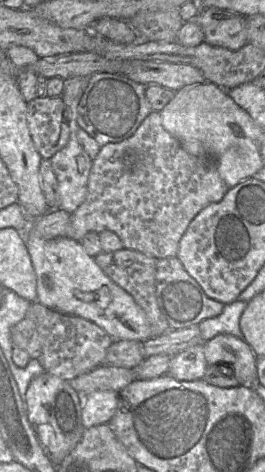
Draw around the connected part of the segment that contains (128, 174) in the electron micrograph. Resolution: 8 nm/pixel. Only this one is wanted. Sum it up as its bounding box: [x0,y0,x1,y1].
[67,111,229,259]

